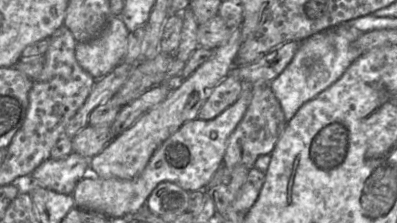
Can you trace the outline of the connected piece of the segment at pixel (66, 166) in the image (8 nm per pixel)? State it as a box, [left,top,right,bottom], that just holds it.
[28,152,89,194]

